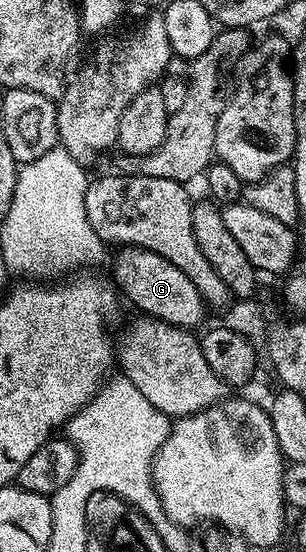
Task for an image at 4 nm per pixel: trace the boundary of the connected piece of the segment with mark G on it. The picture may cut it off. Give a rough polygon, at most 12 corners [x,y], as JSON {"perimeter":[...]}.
{"perimeter":[[124,246],[113,283],[136,307],[195,329],[197,285],[144,247]]}

